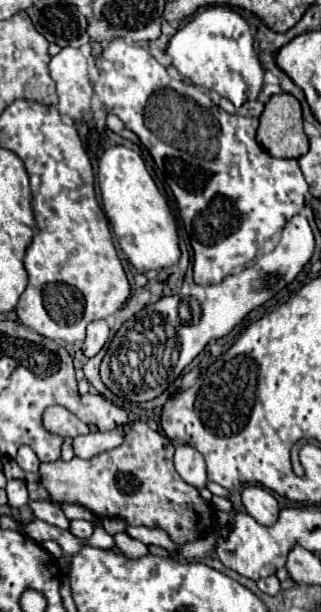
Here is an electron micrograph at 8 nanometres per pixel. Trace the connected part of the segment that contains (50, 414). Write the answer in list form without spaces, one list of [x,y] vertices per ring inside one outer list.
[[[50,406],[44,412],[44,428],[48,432],[66,436],[66,434],[70,434],[70,428],[66,428],[66,426],[72,426],[74,422],[80,422],[80,420],[74,414],[70,414],[70,410],[66,410],[62,406]]]

